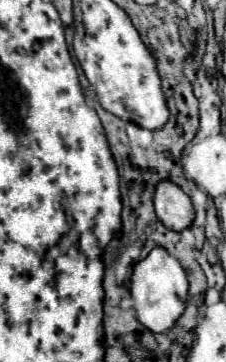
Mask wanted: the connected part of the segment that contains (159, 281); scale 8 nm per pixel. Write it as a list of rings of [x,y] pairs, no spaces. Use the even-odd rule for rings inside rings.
[[[155,247],[133,269],[133,277],[131,277],[133,307],[137,311],[137,319],[141,321],[141,325],[145,325],[153,333],[165,333],[177,323],[177,319],[185,311],[187,291],[189,291],[189,281],[183,267],[165,249]]]

